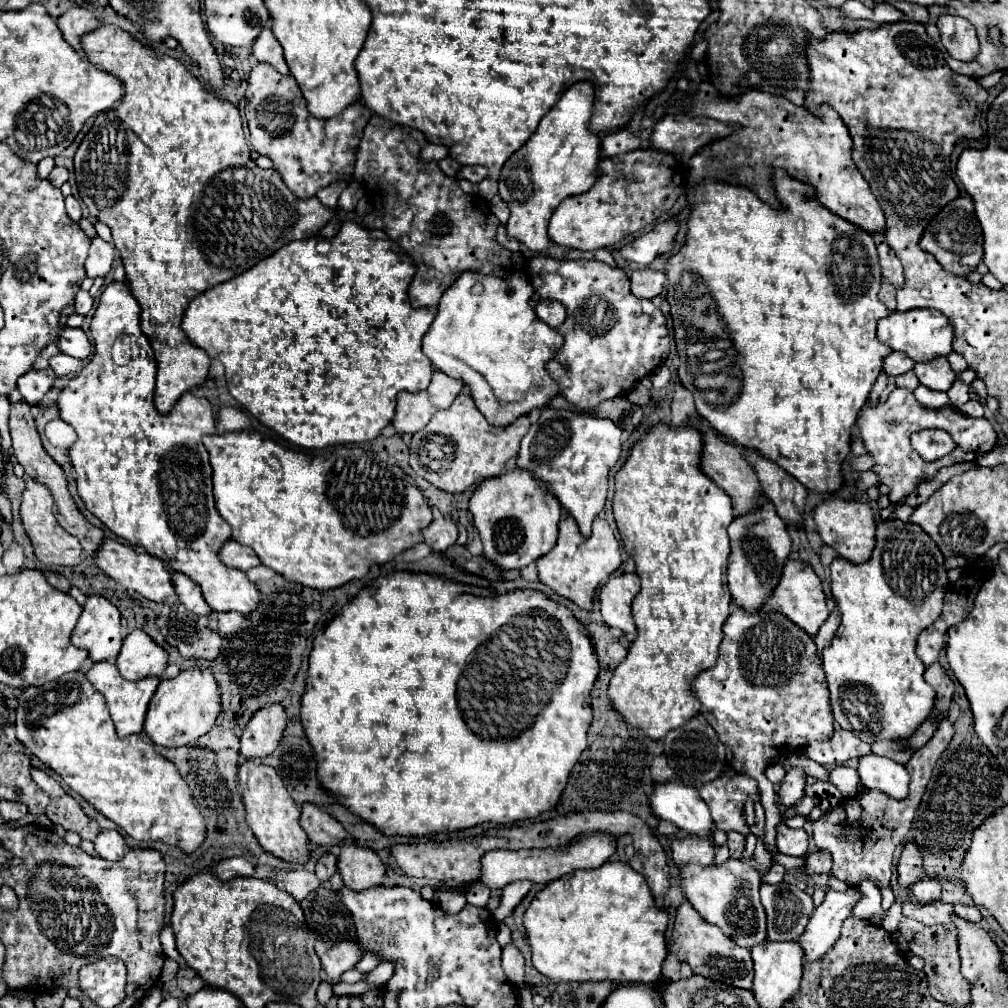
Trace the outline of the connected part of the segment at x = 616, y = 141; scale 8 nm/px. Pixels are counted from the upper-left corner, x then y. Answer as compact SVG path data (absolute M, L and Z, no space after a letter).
M620 128L618 132L608 132L602 140L602 150L606 156L630 152L630 150L636 150L640 146L642 146L642 140L634 134L630 134L626 128Z

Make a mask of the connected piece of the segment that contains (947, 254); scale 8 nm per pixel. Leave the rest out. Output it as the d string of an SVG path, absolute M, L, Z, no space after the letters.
M958 196L956 200L946 204L946 208L942 208L924 230L920 238L920 248L934 254L934 258L946 272L952 272L956 276L966 276L968 272L972 272L982 260L982 230L974 214L972 198Z

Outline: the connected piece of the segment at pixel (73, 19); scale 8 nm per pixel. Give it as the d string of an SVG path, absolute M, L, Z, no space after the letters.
M80 6L70 8L70 10L68 10L66 14L62 14L56 22L58 22L58 28L62 30L64 40L66 40L74 50L80 50L80 36L86 34L86 32L90 32L90 30L96 30L96 26L100 24L90 10L84 10L84 8L80 8Z

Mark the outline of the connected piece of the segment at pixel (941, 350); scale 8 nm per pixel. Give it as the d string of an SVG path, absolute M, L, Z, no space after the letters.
M908 310L904 314L890 312L884 320L878 320L878 340L896 352L904 352L914 362L928 362L936 356L946 356L952 352L954 332L938 310Z

